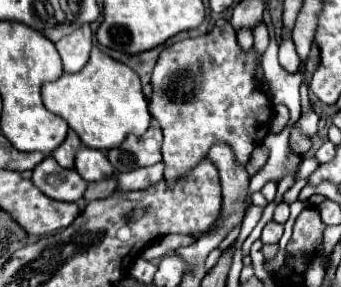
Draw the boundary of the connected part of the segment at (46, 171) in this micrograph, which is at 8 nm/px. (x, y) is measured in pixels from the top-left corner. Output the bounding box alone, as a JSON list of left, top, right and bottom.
[31,156,87,202]

